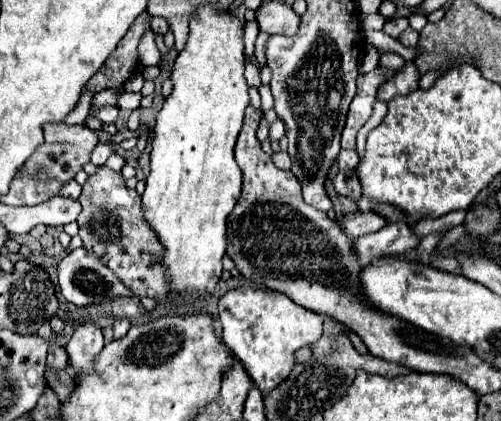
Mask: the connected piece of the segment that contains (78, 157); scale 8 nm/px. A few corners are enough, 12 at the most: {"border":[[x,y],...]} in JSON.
{"border":[[44,125],[28,175],[72,181],[98,143],[86,125]]}

